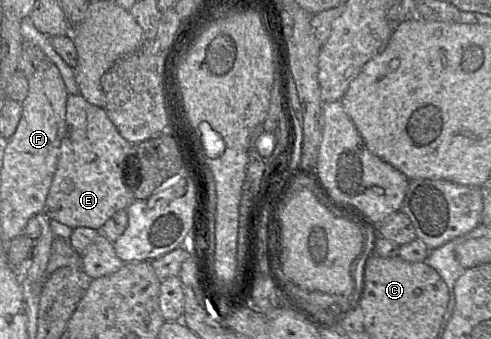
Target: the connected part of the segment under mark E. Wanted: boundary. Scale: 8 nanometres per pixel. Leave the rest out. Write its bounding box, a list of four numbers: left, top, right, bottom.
[43,94,137,230]

